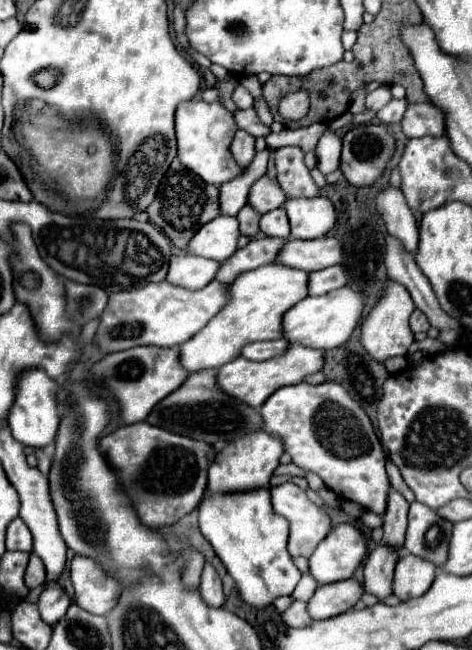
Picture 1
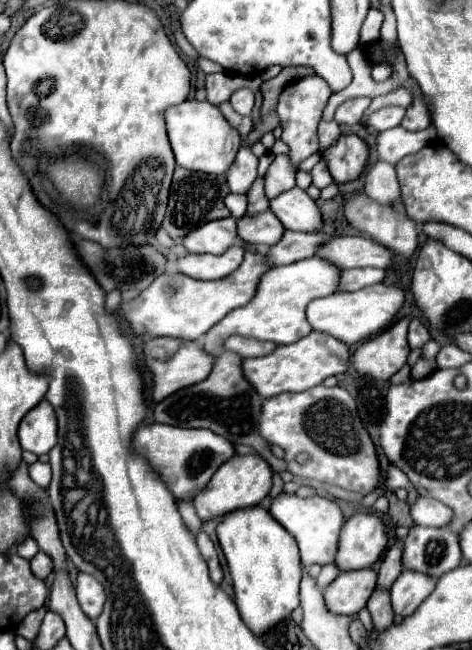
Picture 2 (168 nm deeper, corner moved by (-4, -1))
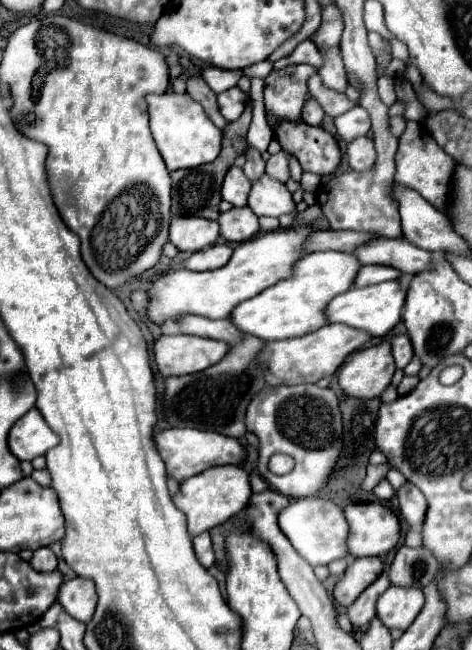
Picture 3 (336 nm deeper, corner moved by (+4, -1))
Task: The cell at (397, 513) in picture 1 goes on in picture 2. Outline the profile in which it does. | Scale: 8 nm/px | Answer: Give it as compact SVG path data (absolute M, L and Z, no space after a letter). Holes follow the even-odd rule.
M401 541L393 543L387 553L385 553L385 559L379 567L379 579L377 579L377 589L385 589L389 591L391 585L395 583L395 579L399 577L399 573L403 571L403 561L401 561L401 555L403 555L403 547L401 547Z

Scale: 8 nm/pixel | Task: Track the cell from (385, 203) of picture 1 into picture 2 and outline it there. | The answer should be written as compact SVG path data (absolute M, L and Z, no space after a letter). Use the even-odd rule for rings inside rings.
M385 161L367 165L365 169L365 193L379 203L395 203L401 199L395 167Z

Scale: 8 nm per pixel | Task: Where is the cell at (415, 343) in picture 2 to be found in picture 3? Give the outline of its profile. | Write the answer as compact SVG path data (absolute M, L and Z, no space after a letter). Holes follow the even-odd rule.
M407 333L393 337L393 357L395 357L395 363L399 369L403 369L411 361L413 345L411 345L411 339Z

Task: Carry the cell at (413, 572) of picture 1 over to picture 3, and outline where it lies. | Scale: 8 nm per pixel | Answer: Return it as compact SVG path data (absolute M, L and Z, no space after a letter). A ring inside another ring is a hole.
M391 585L377 599L377 615L389 629L407 629L419 615L425 603L425 595L419 587L395 587Z

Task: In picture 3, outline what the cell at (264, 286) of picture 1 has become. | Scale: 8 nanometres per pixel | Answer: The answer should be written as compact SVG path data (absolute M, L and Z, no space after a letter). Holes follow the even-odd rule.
M323 251L323 253L303 255L293 265L293 277L281 279L275 285L261 291L257 297L239 303L231 311L229 321L237 325L237 329L241 329L243 333L259 337L263 341L293 339L317 331L327 323L323 315L325 305L329 303L329 299L351 289L353 275L357 275L357 271L359 271L359 263L357 259L353 259L351 253Z

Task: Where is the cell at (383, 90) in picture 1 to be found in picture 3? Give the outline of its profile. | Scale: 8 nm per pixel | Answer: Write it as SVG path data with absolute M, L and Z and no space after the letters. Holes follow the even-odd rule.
M315 75L313 79L309 79L309 91L311 95L319 101L319 105L323 107L323 111L329 115L329 117L337 117L337 115L343 115L347 113L349 109L353 109L357 103L355 101L349 101L345 93L337 93L333 89L327 89L319 75Z

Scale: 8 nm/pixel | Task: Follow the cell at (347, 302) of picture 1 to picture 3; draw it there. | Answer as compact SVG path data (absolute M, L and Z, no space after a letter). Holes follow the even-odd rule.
M385 281L369 287L353 287L337 295L325 307L325 317L329 323L343 323L353 329L365 331L373 337L385 337L401 321L403 303L405 303L405 285L399 281Z

